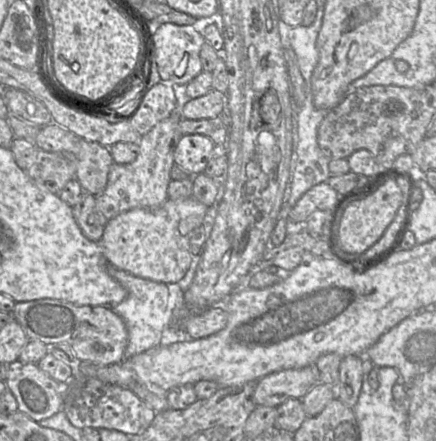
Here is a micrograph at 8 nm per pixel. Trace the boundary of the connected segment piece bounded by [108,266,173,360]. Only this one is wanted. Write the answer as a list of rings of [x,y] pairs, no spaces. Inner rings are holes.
[[[108,266],[108,272],[128,293],[127,297],[119,304],[108,306],[123,319],[126,325],[128,341],[123,360],[128,360],[137,354],[158,346],[163,329],[167,327],[170,320],[171,325],[173,325],[172,314],[169,310],[166,310],[169,303],[170,284],[137,277],[112,266]]]

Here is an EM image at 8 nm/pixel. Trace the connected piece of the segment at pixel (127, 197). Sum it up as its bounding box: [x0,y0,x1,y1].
[95,108,182,221]

